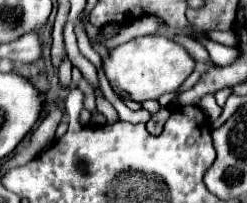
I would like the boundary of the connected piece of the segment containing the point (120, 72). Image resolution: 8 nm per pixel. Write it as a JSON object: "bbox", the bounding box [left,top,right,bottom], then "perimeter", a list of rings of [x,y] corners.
{"bbox":[101,35,195,103],"perimeter":[[[147,35],[147,37],[137,37],[133,41],[127,41],[111,49],[109,55],[103,57],[101,69],[119,97],[143,103],[147,99],[159,99],[163,93],[177,91],[181,83],[193,73],[195,61],[171,37]]]}

